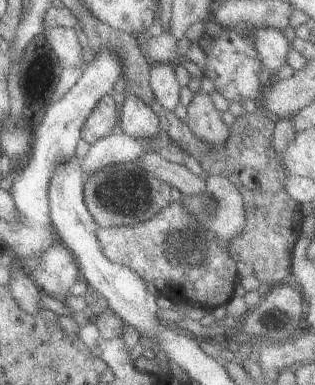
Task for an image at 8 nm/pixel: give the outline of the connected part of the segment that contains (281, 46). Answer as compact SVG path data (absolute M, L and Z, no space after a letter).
M266 27L255 28L253 42L262 67L275 78L277 72L286 64L290 43L284 38L281 31Z

